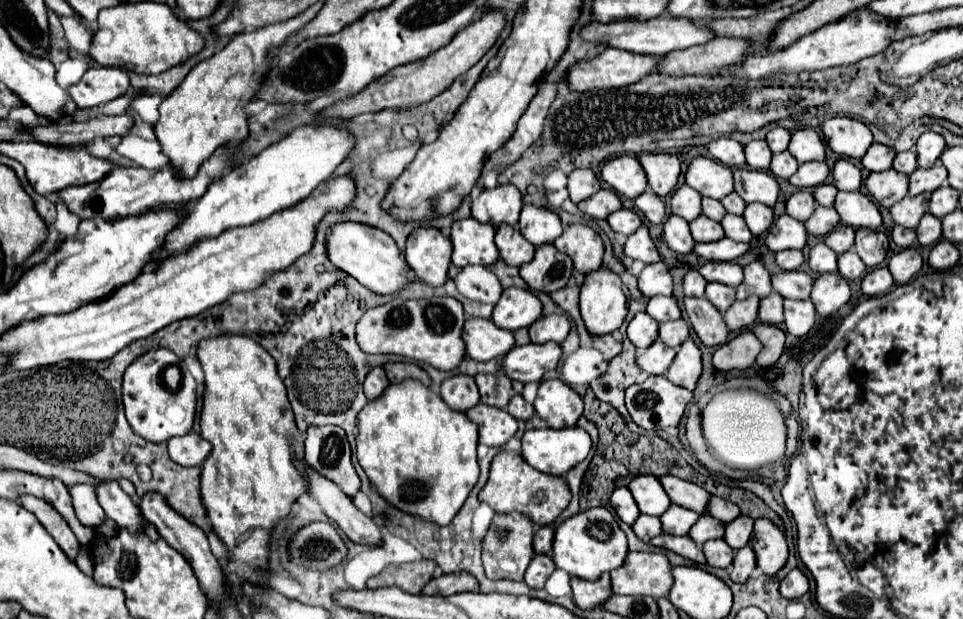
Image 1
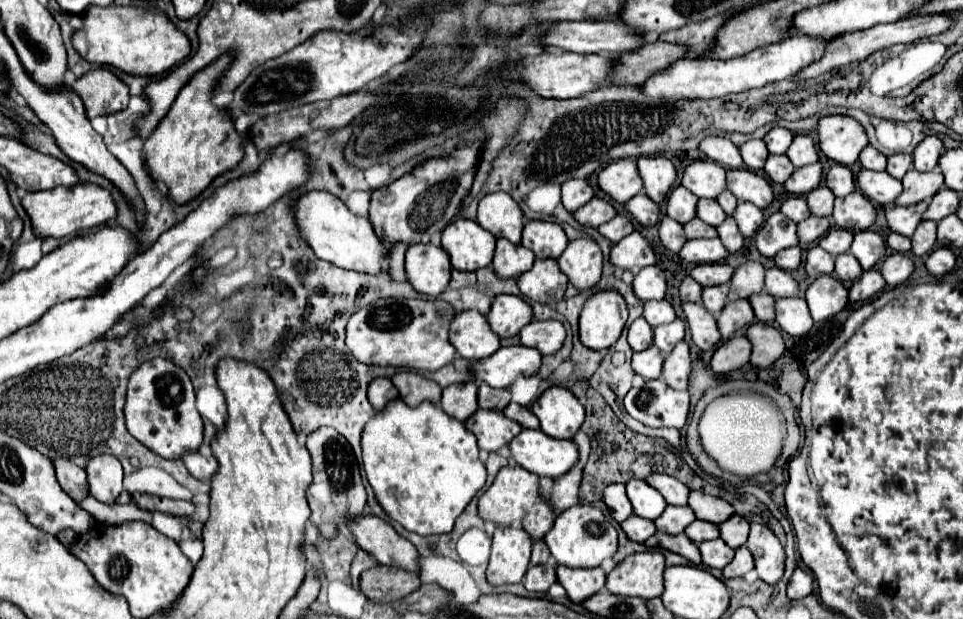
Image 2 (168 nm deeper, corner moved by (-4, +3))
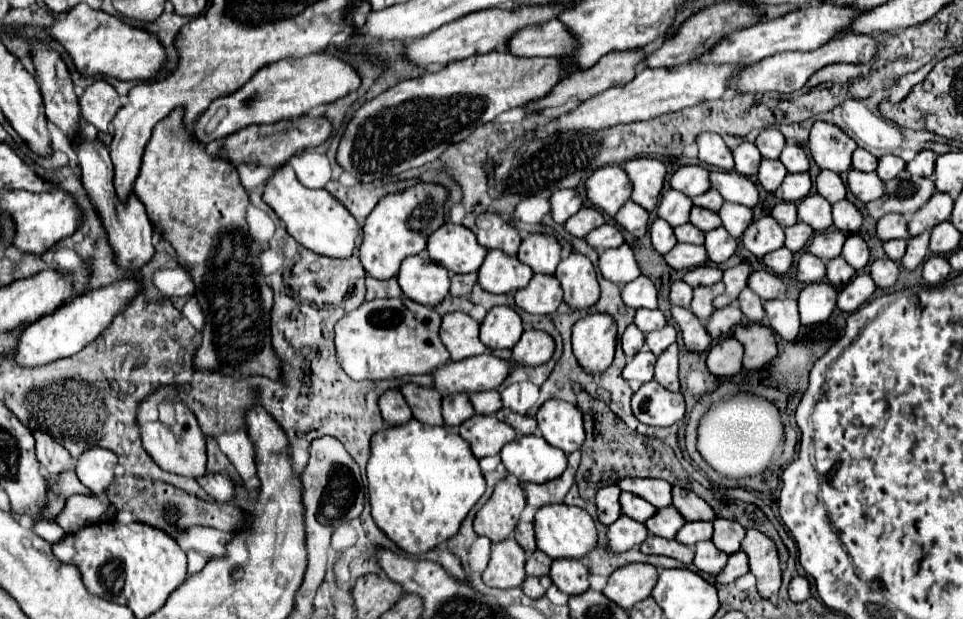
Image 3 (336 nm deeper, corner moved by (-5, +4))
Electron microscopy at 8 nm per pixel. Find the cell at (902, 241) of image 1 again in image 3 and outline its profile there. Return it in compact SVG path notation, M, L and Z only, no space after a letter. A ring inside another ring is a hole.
M888 240L884 244L884 252L894 260L894 262L900 262L904 252L906 252L906 240Z

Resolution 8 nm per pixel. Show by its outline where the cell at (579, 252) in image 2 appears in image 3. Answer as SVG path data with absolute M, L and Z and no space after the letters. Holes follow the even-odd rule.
M570 252L570 256L558 264L556 278L560 280L560 286L564 290L564 300L572 308L588 308L596 304L600 288L594 264L588 256Z

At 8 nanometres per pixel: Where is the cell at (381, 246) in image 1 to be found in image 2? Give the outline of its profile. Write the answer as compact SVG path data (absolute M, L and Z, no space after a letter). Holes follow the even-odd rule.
M309 191L301 195L293 205L293 215L305 243L311 245L313 253L341 269L351 269L359 273L379 273L385 269L389 255L383 249L383 243L373 233L371 223L365 217L353 215L345 203L325 191Z

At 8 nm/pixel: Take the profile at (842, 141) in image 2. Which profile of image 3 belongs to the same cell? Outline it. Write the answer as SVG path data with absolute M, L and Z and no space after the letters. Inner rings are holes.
M816 120L808 140L810 156L820 168L832 172L846 172L852 164L852 152L858 148L856 142L836 124Z

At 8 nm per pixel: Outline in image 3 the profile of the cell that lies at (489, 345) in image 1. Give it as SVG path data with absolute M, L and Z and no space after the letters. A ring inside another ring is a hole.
M450 312L442 318L440 338L454 360L478 356L490 350L480 342L480 324L464 312Z

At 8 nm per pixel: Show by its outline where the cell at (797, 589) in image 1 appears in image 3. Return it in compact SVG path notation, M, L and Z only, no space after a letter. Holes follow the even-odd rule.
M794 576L790 586L788 586L788 594L792 602L804 602L810 598L810 584L804 576Z

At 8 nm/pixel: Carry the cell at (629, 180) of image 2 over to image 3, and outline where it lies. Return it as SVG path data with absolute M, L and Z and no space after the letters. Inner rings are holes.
M604 166L586 180L586 194L598 210L614 216L630 200L632 186L622 166Z

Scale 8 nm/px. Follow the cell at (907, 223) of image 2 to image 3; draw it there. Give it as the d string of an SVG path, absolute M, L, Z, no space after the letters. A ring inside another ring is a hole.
M886 214L878 220L876 234L880 240L894 240L894 238L908 238L908 220L902 214Z

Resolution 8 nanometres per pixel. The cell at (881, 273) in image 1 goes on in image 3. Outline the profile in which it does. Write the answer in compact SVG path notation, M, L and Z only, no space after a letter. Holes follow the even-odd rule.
M858 274L854 280L850 280L844 290L838 294L838 308L842 312L854 312L858 310L864 302L872 298L876 290L874 280L868 274Z

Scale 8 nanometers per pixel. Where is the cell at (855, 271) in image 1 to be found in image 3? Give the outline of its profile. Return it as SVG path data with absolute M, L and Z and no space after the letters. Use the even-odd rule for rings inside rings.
M838 256L826 264L826 280L836 288L848 284L854 276L856 276L856 270L842 256Z

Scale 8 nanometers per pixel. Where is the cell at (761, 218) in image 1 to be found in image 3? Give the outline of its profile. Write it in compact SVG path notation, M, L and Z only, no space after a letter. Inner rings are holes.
M726 202L722 206L722 210L718 212L720 218L722 218L722 226L730 232L730 236L734 238L740 238L746 230L746 226L752 222L752 210L742 206L742 204L732 204L732 202Z

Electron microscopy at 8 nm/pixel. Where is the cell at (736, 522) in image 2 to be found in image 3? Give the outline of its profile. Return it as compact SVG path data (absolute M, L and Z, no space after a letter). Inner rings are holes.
M716 518L712 524L714 524L712 542L726 554L738 552L740 550L740 542L746 536L746 528L742 528L738 522L726 520L726 518Z

